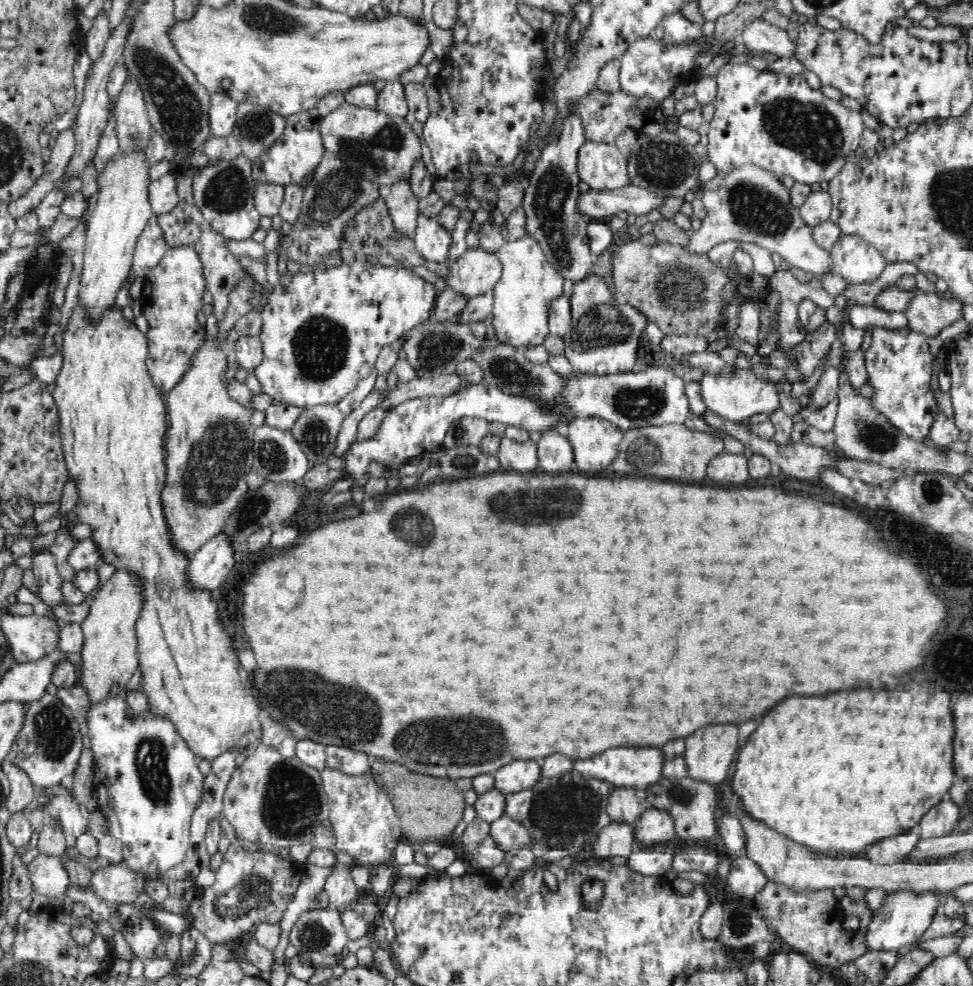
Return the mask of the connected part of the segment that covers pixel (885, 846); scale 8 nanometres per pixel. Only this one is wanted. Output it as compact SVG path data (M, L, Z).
M898 834L868 846L864 856L874 864L899 863L909 858L918 842L918 834Z

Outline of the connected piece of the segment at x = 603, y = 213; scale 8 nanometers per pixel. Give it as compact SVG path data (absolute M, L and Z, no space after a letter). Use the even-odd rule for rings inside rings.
M636 185L610 191L596 191L585 189L578 200L580 209L596 218L605 221L610 216L619 212L627 212L629 216L647 216L654 210L664 206L664 197L656 191Z

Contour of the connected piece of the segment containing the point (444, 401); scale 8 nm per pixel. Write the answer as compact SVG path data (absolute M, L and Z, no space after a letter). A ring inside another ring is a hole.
M667 364L661 366L647 366L640 372L610 373L598 375L575 370L572 374L561 377L561 389L557 392L555 401L550 405L542 405L526 395L512 394L502 391L496 385L482 380L475 385L468 385L452 393L450 396L427 396L422 398L410 398L402 404L398 404L392 410L386 411L376 434L365 441L354 440L346 452L346 461L343 463L344 474L351 480L351 486L362 488L372 480L370 464L377 463L390 474L398 474L402 466L406 466L416 456L424 452L435 452L436 448L442 446L449 424L460 417L474 417L487 421L488 424L497 422L505 424L506 427L514 426L526 432L558 432L565 433L566 428L580 418L598 418L613 424L620 431L630 431L634 428L644 428L650 425L661 425L666 423L684 424L686 416L690 412L687 396L685 395L685 382L674 374L674 370Z

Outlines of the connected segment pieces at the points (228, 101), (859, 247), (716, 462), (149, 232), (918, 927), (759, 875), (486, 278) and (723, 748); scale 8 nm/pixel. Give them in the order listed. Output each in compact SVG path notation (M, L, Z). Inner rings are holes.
M226 91L213 92L210 96L210 127L212 134L227 135L233 132L239 102Z
M841 234L830 248L828 273L839 274L847 283L876 280L888 264L884 256L862 237Z
M724 452L708 464L706 476L714 482L744 482L750 478L748 462L743 454Z
M153 216L149 224L140 234L133 257L132 275L146 278L166 255L169 247L165 235L158 225L157 216Z
M898 890L888 893L882 906L873 912L866 934L867 952L894 952L914 944L932 922L937 909L941 907L941 897L931 892L915 894L911 890Z
M738 857L732 858L730 872L728 872L725 882L726 892L753 901L758 893L766 887L769 880L758 863L748 857Z
M480 248L467 250L448 264L445 284L466 299L481 296L499 282L501 265L497 255Z
M706 726L686 738L683 753L687 777L710 785L721 783L737 752L736 726Z

